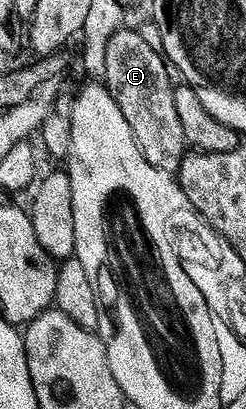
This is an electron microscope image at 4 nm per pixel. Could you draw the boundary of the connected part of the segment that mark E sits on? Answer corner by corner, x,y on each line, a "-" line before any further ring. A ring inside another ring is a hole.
139,36
122,37
111,37
107,41
104,85
120,106
120,112
124,112
124,120
128,120
128,128
132,128
132,136
136,136
136,144
148,164
166,174
174,174
188,153
184,128
180,128
180,118
176,116
175,83
170,82
167,63
159,51
150,48

